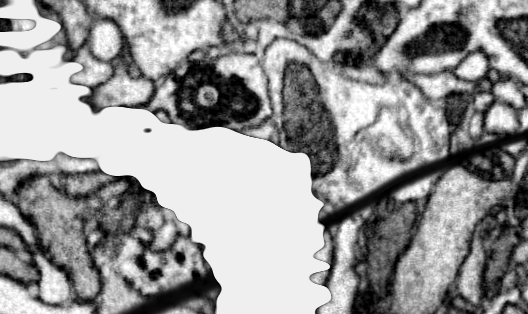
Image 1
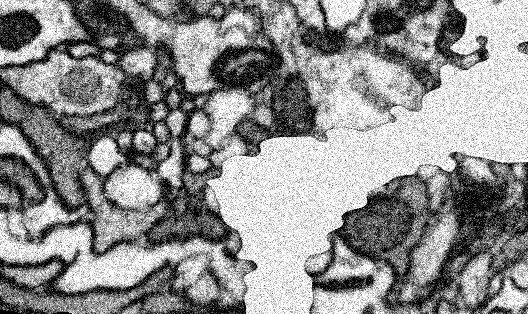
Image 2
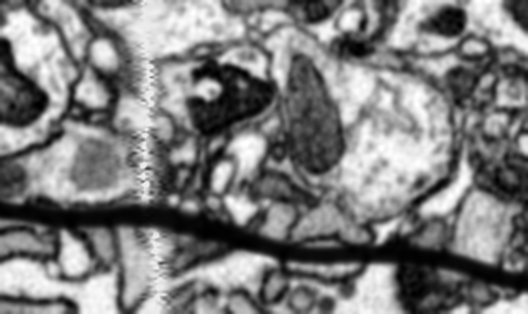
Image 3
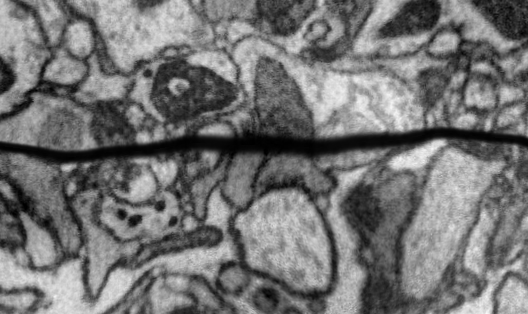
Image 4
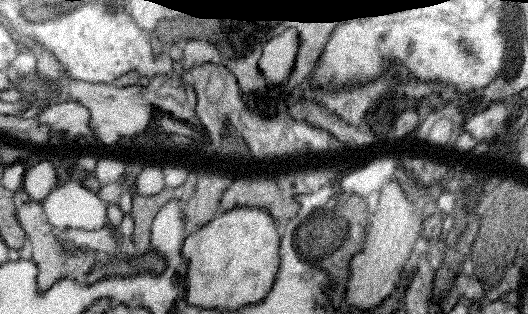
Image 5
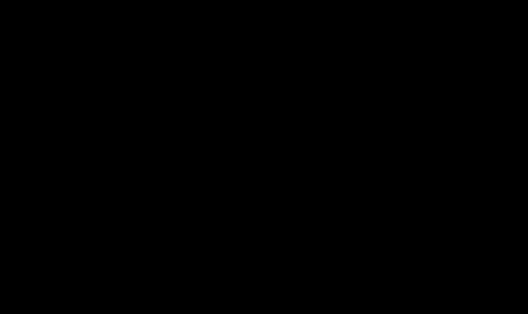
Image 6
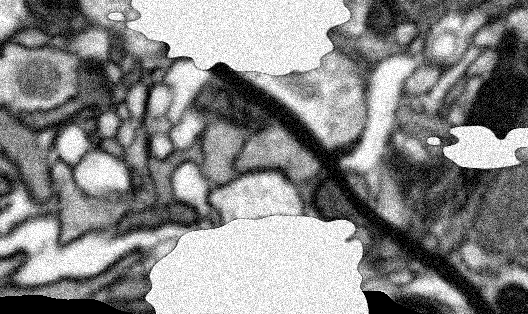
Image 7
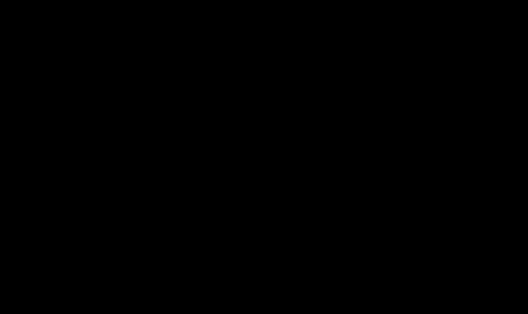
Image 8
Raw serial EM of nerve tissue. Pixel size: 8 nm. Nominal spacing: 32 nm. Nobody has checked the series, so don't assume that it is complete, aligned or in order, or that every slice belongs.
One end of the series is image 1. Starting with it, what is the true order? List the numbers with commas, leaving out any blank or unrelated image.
1, 4, 3, 5, 7, 2

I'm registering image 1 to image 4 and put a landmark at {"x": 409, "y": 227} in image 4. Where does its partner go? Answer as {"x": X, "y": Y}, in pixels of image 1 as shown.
{"x": 409, "y": 251}

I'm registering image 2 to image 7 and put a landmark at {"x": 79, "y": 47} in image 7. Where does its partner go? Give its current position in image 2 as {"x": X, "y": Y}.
{"x": 125, "y": 62}

